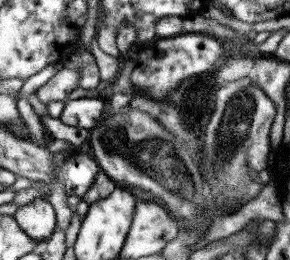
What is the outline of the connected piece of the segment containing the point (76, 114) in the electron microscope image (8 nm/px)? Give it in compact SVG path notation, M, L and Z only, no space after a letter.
M83 97L74 100L66 100L58 120L62 124L91 129L106 114L108 104L106 99Z

